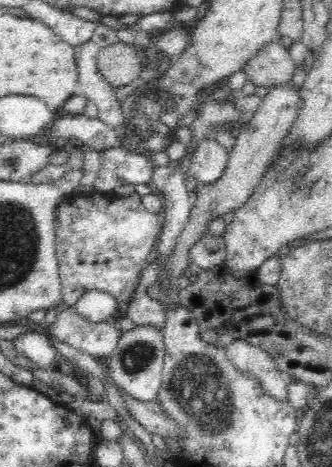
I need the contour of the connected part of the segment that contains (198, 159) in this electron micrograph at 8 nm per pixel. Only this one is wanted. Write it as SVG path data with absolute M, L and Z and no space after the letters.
M212 137L199 141L186 176L193 177L202 185L214 183L222 177L228 165L228 157L228 151Z

